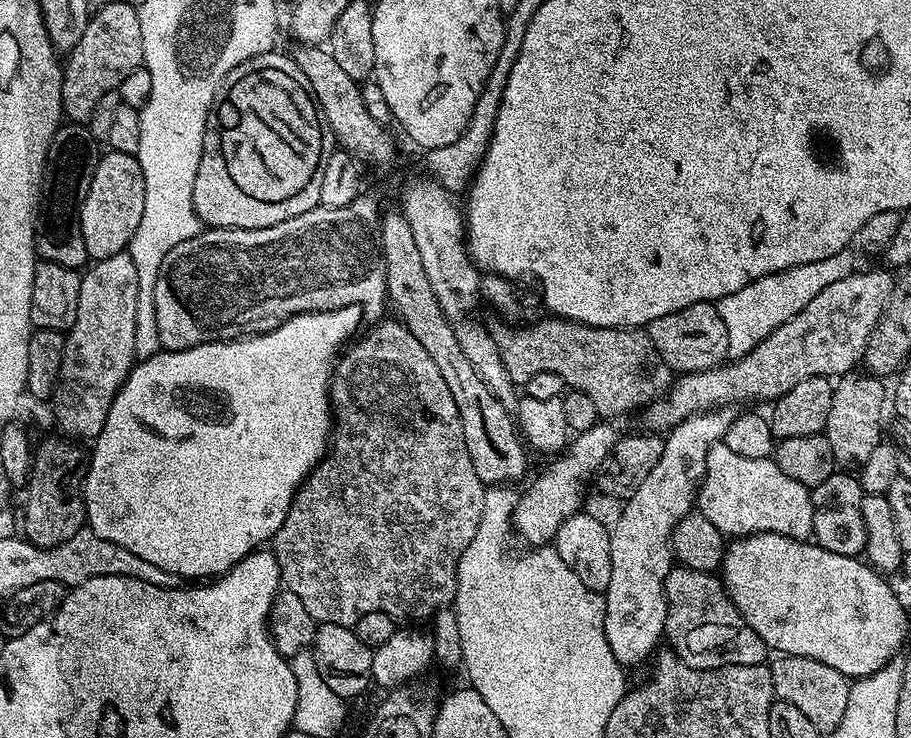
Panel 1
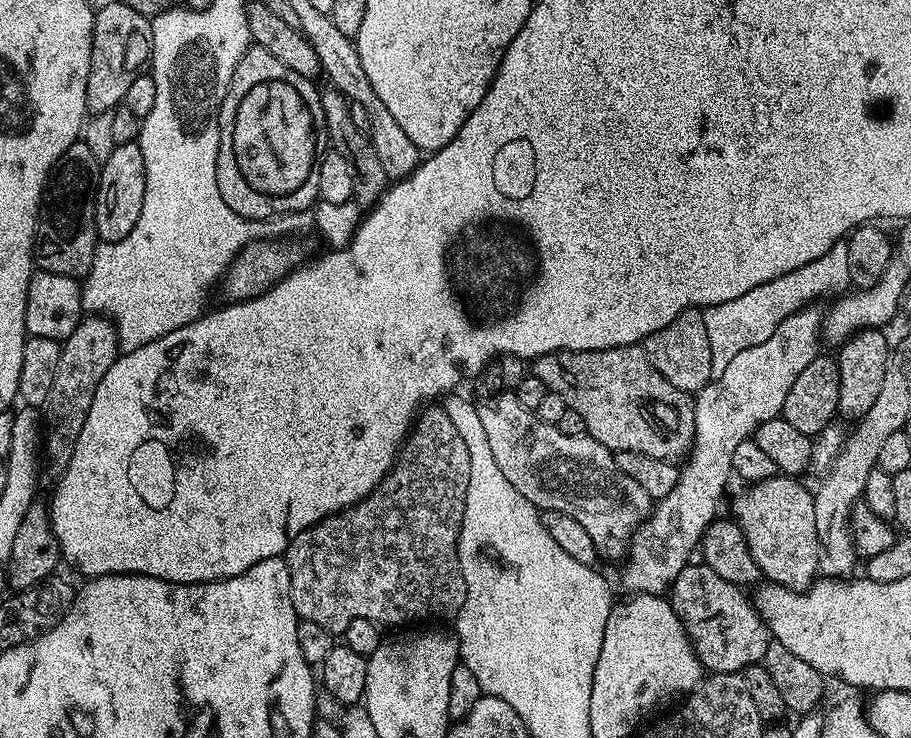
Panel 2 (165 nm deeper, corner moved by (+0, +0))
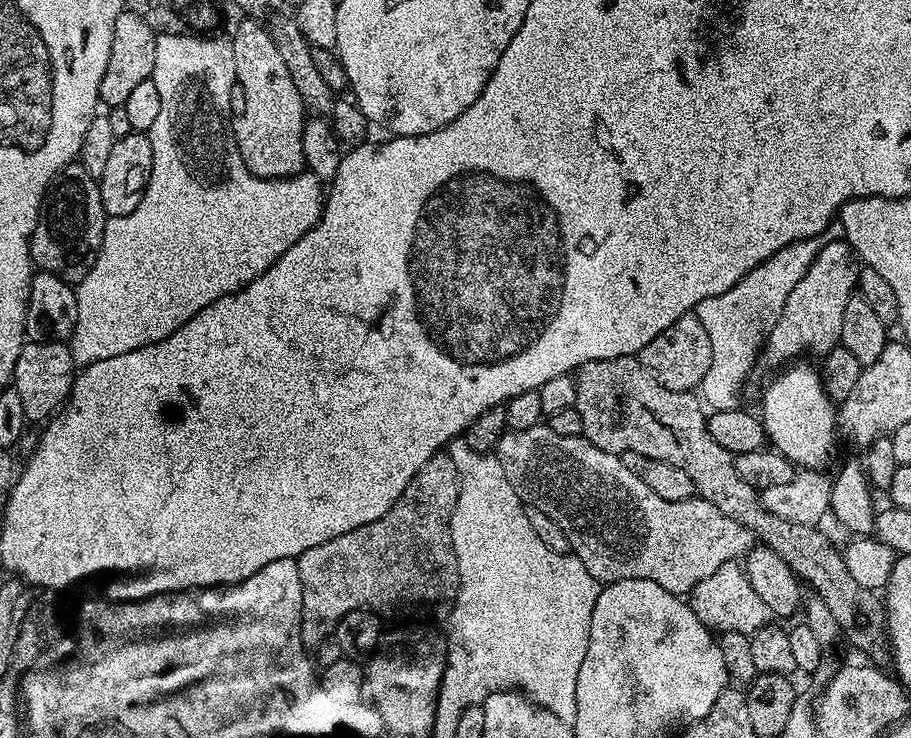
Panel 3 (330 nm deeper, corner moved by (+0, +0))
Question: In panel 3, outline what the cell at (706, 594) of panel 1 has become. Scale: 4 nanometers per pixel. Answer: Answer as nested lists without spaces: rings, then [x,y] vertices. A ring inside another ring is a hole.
[[[735,560],[718,566],[714,574],[702,578],[702,582],[698,582],[698,586],[691,590],[690,603],[694,614],[698,614],[701,622],[716,634],[738,631],[739,634],[751,637],[753,632],[770,623],[766,602],[762,602],[762,597],[756,593],[754,586],[750,586],[750,578],[744,573],[743,563]]]

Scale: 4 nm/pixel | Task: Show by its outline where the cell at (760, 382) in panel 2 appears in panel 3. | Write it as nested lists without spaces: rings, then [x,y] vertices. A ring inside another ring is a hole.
[[[837,238],[829,244],[828,241],[821,243],[810,270],[806,270],[798,286],[790,290],[790,298],[786,298],[786,306],[782,306],[778,322],[768,331],[762,349],[762,364],[764,360],[766,367],[779,369],[791,365],[797,358],[807,357],[804,356],[807,352],[813,352],[816,358],[820,358],[837,347],[840,344],[846,302],[850,302],[857,291],[857,275],[858,260],[848,241]]]

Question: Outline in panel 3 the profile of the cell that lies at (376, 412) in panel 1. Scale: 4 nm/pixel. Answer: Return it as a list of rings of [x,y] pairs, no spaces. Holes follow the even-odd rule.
[[[447,454],[434,455],[430,458],[430,462],[426,462],[426,466],[422,466],[422,470],[418,470],[418,474],[414,474],[414,478],[410,478],[410,482],[406,486],[406,490],[398,498],[398,502],[394,502],[394,506],[390,506],[390,510],[386,510],[386,514],[382,514],[382,518],[378,518],[366,526],[358,526],[358,530],[350,530],[350,534],[338,534],[338,538],[330,538],[330,542],[322,542],[322,546],[310,546],[310,550],[306,550],[296,557],[298,574],[302,578],[300,633],[302,634],[305,649],[314,650],[323,640],[329,639],[335,633],[338,622],[342,622],[342,618],[346,618],[346,614],[350,614],[350,610],[355,608],[369,609],[384,618],[397,616],[398,619],[404,620],[400,622],[447,621],[448,615],[454,610],[458,590],[460,589],[460,567],[458,566],[458,558],[454,554],[454,542],[450,538],[450,526],[448,525],[454,506],[458,502],[460,477],[460,468],[454,464],[451,456]]]

